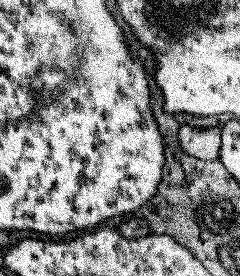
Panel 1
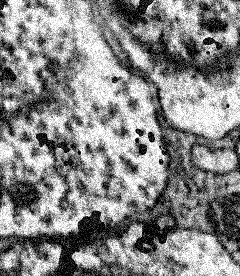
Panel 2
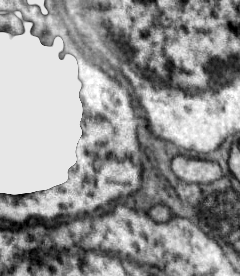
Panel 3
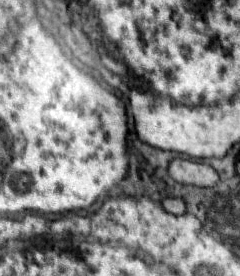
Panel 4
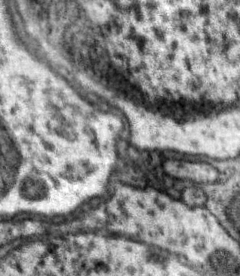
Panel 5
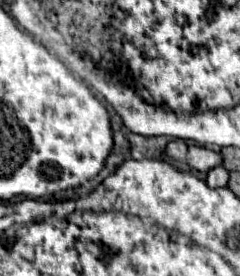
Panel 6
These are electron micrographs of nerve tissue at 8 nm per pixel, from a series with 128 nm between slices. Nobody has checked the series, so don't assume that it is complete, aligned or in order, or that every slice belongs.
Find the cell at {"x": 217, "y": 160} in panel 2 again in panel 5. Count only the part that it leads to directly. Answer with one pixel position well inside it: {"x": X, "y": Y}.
{"x": 199, "y": 173}

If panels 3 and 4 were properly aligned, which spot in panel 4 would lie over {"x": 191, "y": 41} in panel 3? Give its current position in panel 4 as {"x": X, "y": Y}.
{"x": 191, "y": 41}

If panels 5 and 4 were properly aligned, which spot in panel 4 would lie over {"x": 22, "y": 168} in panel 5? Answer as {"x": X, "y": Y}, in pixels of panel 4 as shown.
{"x": 18, "y": 160}

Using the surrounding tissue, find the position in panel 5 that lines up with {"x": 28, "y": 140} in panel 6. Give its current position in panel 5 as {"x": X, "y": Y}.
{"x": 16, "y": 153}

